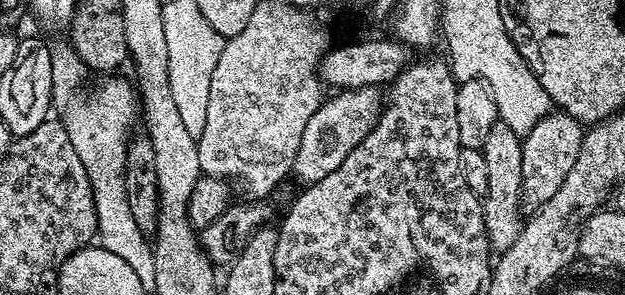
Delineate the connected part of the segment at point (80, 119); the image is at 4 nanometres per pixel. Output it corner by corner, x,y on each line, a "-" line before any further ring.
51,40
49,47
54,88
52,105
55,110
62,112
60,120
68,131
68,139
72,139
76,155
80,155
80,163
84,163
88,171
98,216
97,240
102,248
112,251
112,255
120,255
120,259
124,259
124,263
128,263
132,271
145,274
148,269
148,239
142,234
140,227
136,227
136,219
132,219
132,211
128,207
124,191
126,146
132,136
130,124
134,121
135,90
131,82
129,85
126,81
106,81
91,95
90,101
74,109
74,88
78,85
77,69
80,69
78,57
69,40

